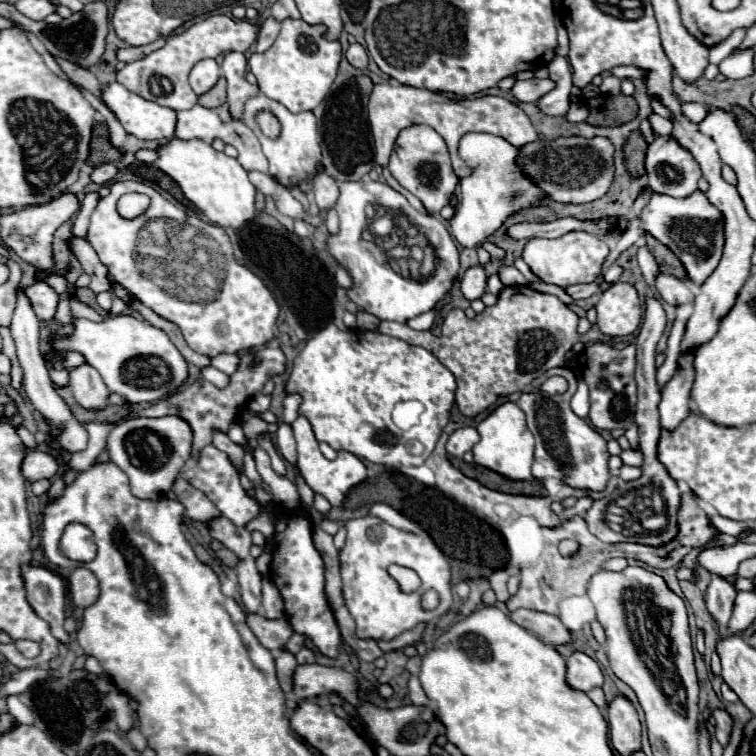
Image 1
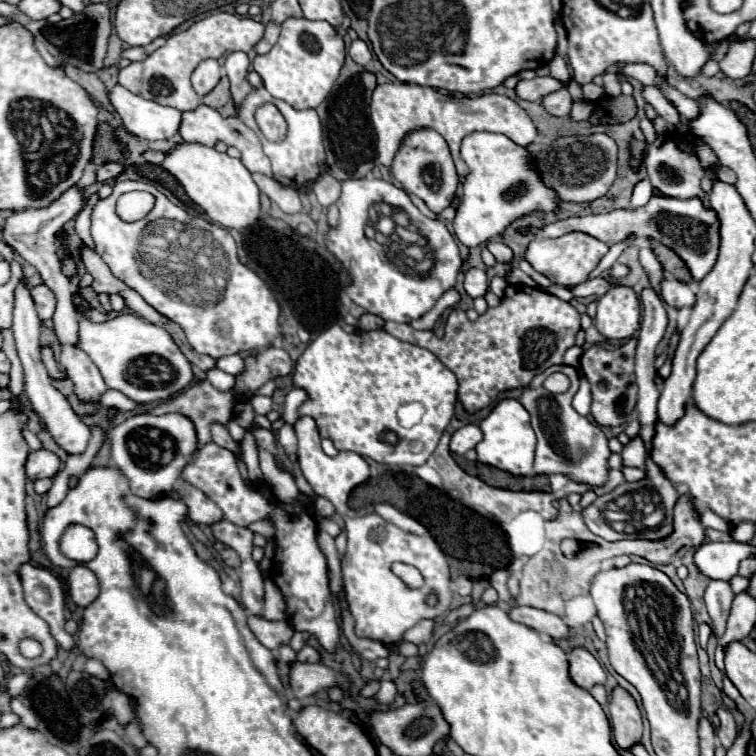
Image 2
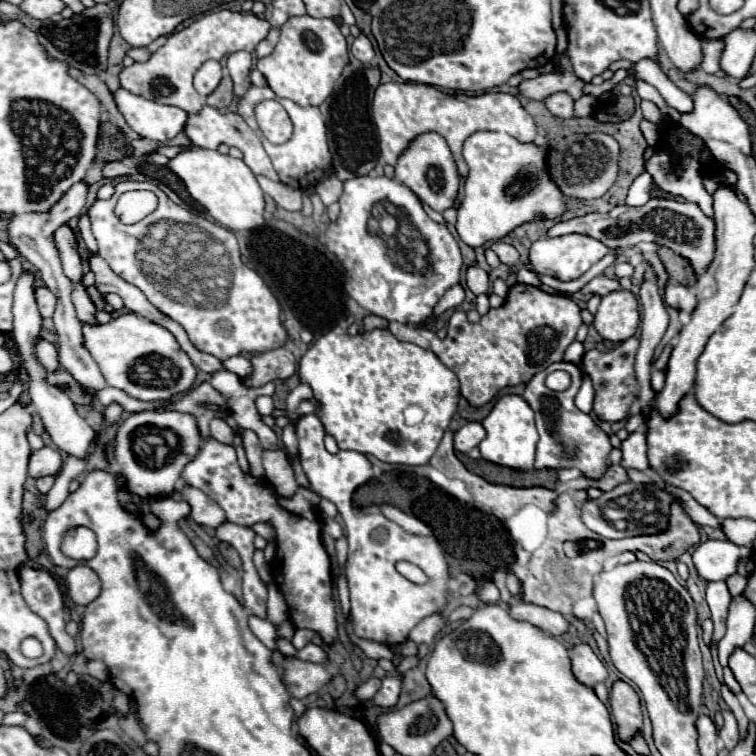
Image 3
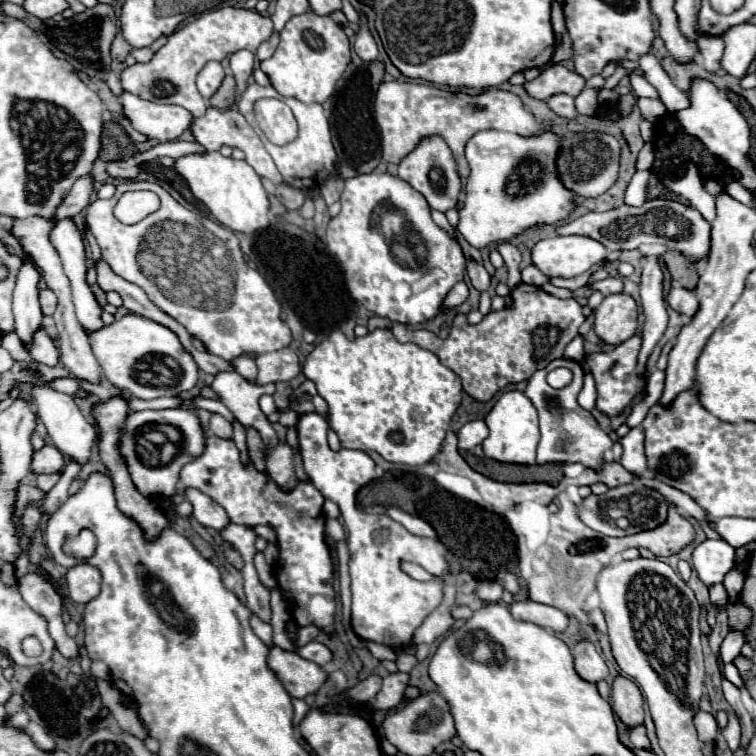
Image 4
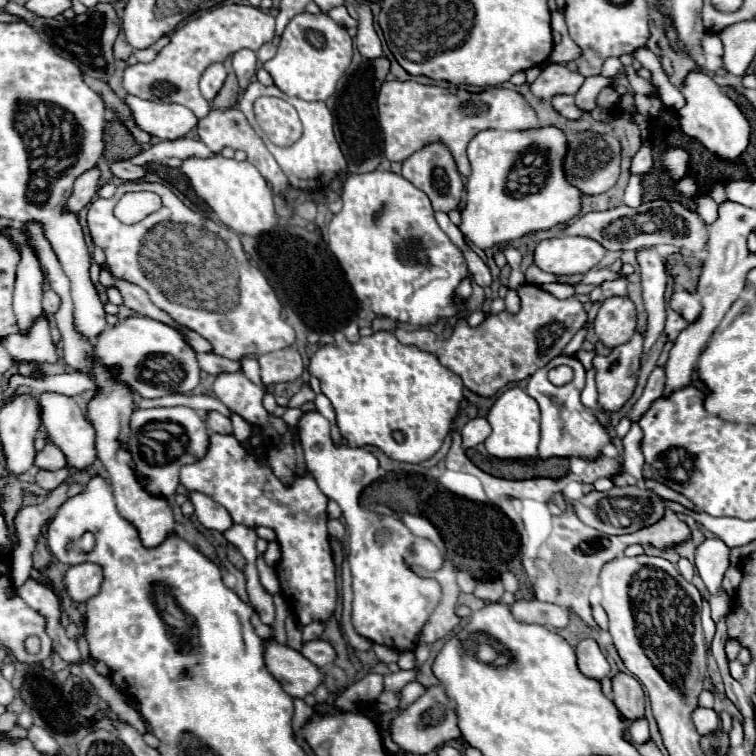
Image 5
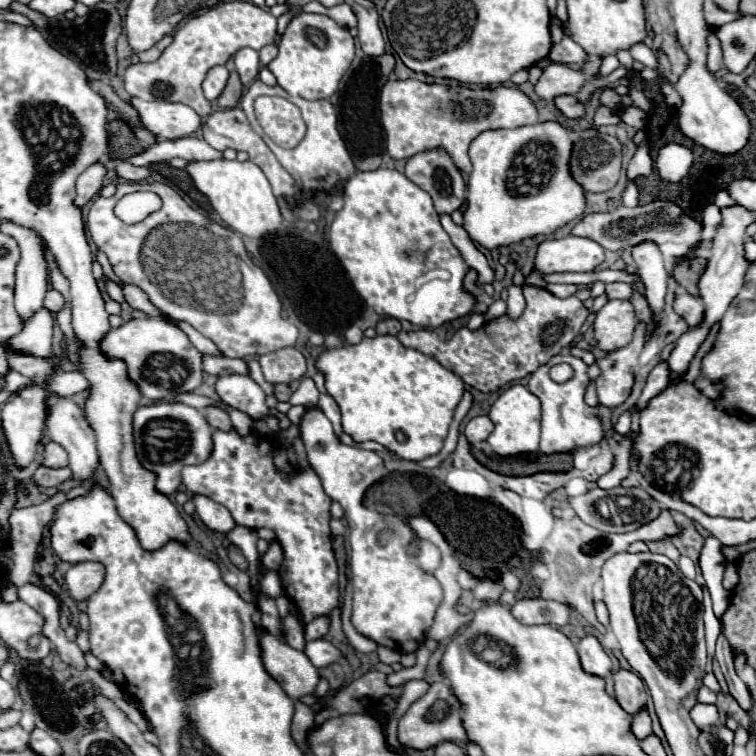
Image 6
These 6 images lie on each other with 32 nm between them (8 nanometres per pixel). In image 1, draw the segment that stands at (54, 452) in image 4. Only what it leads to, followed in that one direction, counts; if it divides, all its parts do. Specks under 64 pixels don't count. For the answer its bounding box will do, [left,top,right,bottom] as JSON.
[22,452,58,482]

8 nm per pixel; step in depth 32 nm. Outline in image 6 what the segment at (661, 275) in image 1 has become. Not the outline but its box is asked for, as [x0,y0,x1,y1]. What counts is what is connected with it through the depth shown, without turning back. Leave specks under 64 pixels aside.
[674,294,704,326]

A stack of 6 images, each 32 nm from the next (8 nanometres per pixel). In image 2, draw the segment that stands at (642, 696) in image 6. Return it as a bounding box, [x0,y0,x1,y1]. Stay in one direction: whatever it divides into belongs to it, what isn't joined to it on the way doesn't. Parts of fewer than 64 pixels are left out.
[608,688,642,750]

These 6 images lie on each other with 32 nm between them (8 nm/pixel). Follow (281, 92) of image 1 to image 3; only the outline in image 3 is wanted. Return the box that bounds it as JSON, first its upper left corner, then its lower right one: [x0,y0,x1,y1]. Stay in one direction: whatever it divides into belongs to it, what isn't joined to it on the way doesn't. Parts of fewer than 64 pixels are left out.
[256,16,348,106]

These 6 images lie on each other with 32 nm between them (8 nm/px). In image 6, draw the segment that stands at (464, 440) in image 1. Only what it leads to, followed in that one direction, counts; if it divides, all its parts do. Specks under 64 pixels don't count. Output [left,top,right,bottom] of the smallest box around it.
[464,416,492,446]

